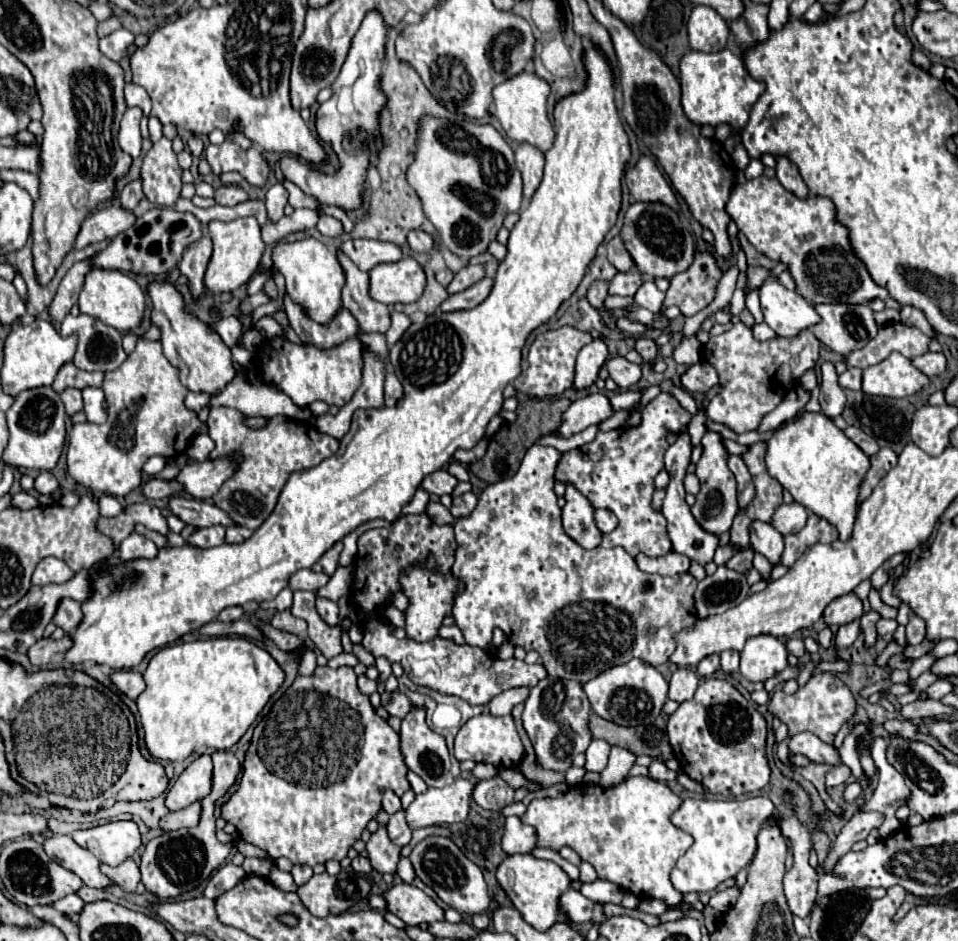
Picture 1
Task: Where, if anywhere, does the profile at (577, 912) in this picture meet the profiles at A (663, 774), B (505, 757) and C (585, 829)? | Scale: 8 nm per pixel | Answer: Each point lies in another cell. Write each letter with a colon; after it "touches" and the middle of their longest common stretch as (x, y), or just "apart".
A: apart
B: apart
C: apart

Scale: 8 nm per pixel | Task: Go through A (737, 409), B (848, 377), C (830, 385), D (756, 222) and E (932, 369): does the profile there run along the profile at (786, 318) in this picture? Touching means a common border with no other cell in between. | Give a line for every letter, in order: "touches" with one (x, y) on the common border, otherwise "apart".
A: touches (792, 336)
B: apart
C: apart
D: touches (803, 298)
E: apart

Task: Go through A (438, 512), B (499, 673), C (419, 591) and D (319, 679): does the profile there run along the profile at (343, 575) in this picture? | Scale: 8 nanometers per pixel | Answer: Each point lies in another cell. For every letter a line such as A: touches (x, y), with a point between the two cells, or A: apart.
A: apart
B: touches (351, 579)
C: apart
D: apart

